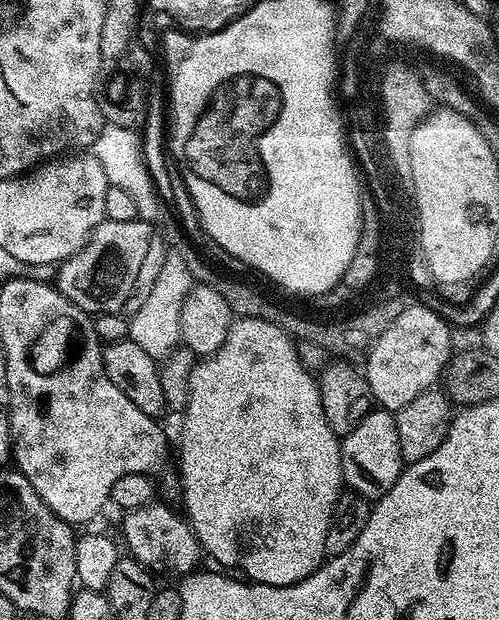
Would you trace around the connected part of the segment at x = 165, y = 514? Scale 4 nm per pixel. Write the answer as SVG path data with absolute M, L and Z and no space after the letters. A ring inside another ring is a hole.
M153 501L135 507L132 511L124 511L124 543L128 546L127 554L147 567L153 573L165 571L168 575L183 577L191 575L201 566L202 548L196 535L192 532L192 524L183 514L171 511L164 503Z

